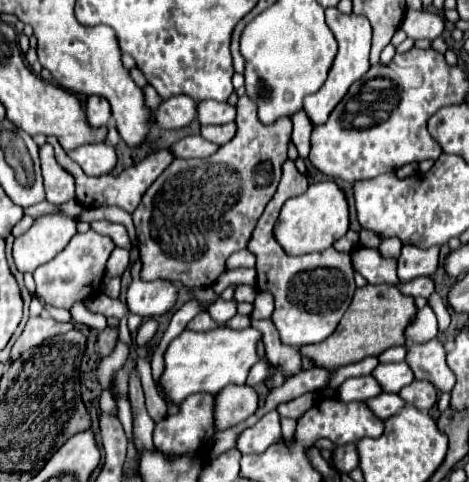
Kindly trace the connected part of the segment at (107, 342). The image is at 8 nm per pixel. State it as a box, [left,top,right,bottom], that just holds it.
[98,328,118,356]

